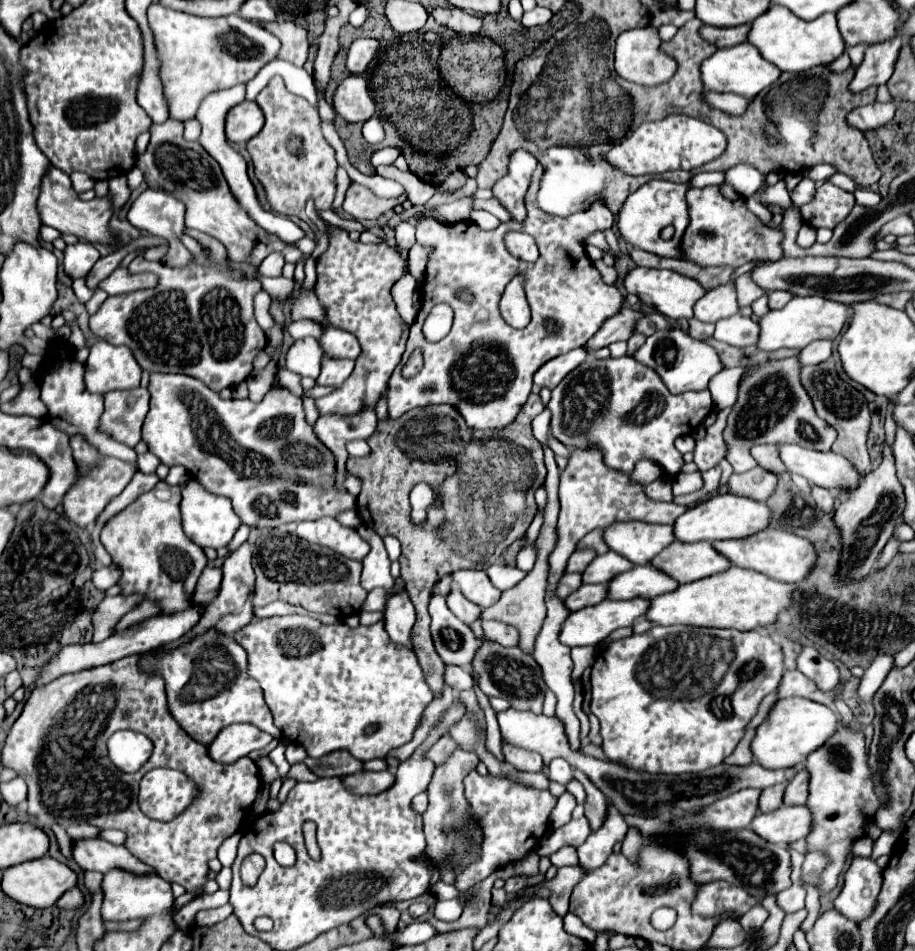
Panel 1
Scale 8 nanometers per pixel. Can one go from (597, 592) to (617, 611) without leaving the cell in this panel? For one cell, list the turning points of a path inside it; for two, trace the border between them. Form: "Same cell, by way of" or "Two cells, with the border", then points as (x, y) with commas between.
Two cells, with the border (571, 613), (577, 612), (578, 610), (581, 610), (582, 608), (588, 606), (595, 606), (596, 604), (602, 602), (602, 600), (606, 599)

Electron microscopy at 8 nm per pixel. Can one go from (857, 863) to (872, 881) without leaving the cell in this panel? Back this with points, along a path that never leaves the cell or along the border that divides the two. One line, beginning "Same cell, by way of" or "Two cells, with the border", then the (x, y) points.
Same cell, by way of (868, 870)

